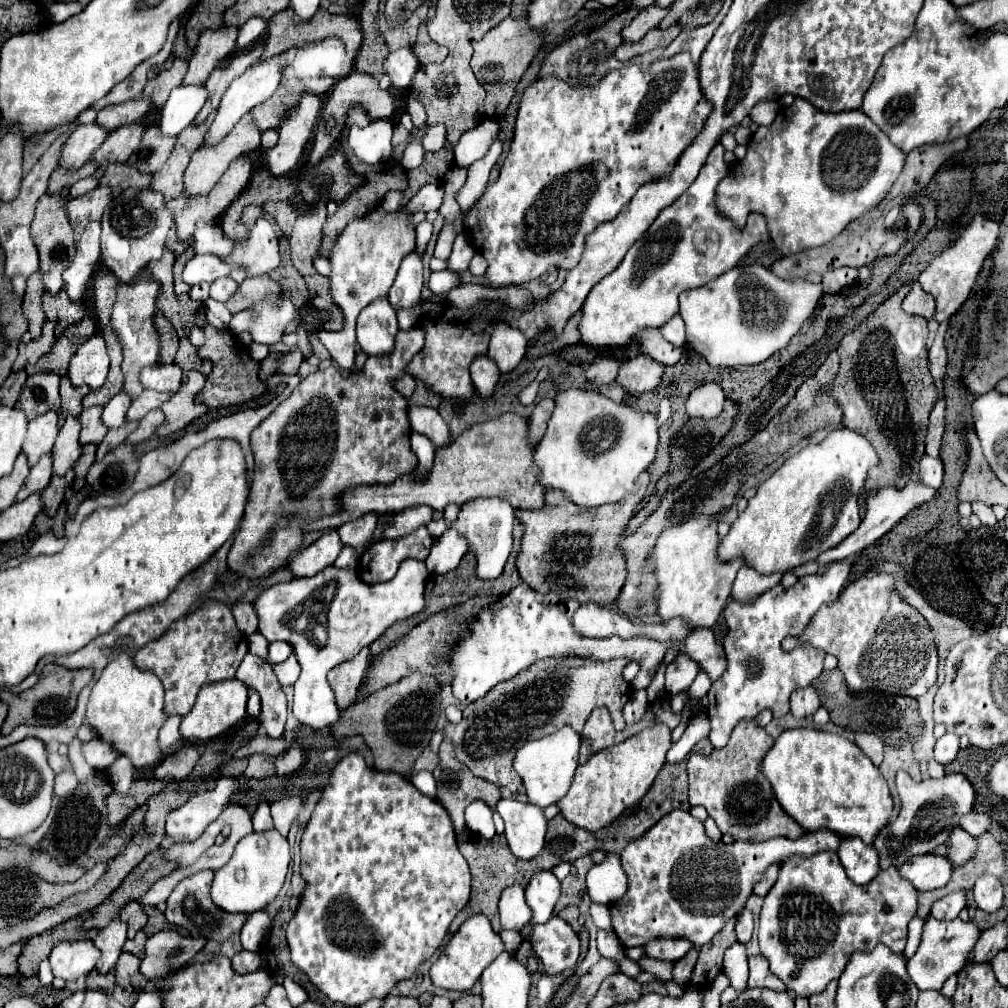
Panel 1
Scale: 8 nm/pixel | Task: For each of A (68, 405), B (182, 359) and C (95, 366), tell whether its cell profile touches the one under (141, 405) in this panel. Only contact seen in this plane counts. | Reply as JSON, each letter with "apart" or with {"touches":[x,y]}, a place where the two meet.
{"A":"apart","B":"apart","C":"apart"}

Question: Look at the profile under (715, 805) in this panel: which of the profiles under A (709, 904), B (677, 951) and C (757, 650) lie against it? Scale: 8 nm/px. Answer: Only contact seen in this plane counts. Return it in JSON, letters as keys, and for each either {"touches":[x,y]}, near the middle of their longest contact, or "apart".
{"A":{"touches":[771,838]},"B":"apart","C":{"touches":[731,732]}}

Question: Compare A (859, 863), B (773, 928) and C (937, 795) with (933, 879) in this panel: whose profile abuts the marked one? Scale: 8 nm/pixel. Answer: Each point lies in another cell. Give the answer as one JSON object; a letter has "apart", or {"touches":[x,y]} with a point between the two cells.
{"A":"apart","B":{"touches":[907,879]},"C":{"touches":[915,856]}}

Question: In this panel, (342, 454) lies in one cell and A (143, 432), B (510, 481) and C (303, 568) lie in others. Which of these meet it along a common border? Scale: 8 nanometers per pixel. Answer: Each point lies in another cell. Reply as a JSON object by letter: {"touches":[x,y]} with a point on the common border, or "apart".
{"A":"apart","B":{"touches":[351,490]},"C":{"touches":[292,555]}}

